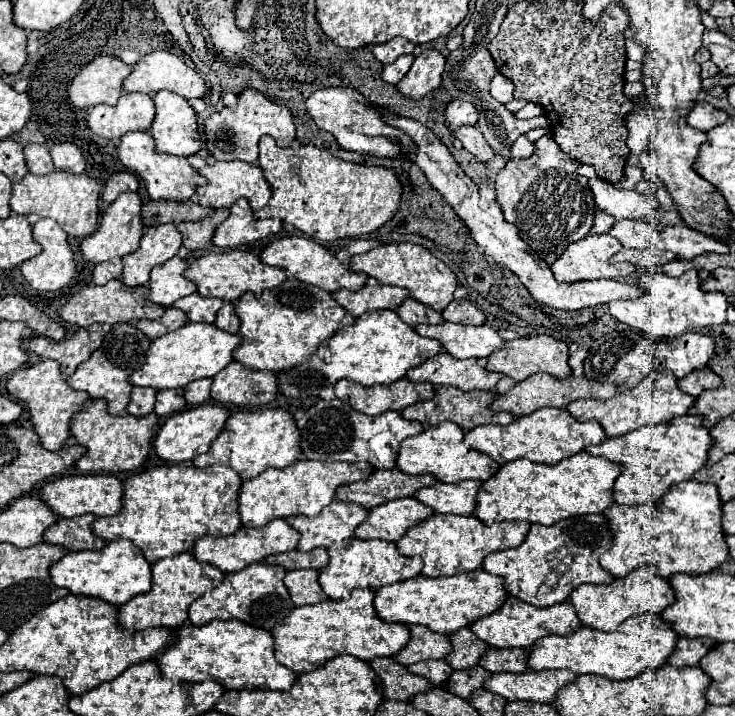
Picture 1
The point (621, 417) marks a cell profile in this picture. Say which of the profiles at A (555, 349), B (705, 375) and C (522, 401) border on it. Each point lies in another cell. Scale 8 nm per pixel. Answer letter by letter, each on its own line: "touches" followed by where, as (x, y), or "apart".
A: apart
B: touches (683, 391)
C: touches (592, 398)

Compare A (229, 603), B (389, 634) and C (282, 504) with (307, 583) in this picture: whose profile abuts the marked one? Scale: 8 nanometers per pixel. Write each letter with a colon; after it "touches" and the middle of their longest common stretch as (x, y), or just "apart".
A: touches (287, 589)
B: touches (311, 604)
C: apart

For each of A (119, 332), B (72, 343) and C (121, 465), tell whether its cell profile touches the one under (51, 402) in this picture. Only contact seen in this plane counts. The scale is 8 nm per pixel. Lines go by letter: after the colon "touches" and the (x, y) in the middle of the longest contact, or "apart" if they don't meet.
A: touches (77, 389)
B: touches (59, 365)
C: touches (71, 417)

